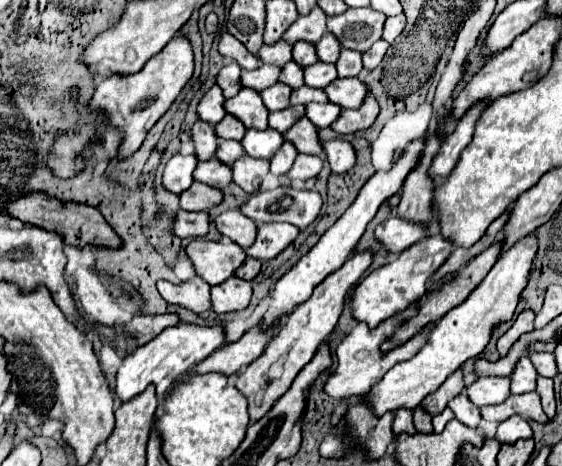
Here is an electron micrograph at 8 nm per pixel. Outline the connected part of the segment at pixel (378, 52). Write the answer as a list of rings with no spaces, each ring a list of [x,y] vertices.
[[[378,40],[370,50],[366,50],[366,52],[362,54],[364,68],[366,68],[366,70],[374,70],[374,68],[382,62],[382,58],[384,58],[388,46],[390,46],[390,44],[386,44],[386,40]]]

